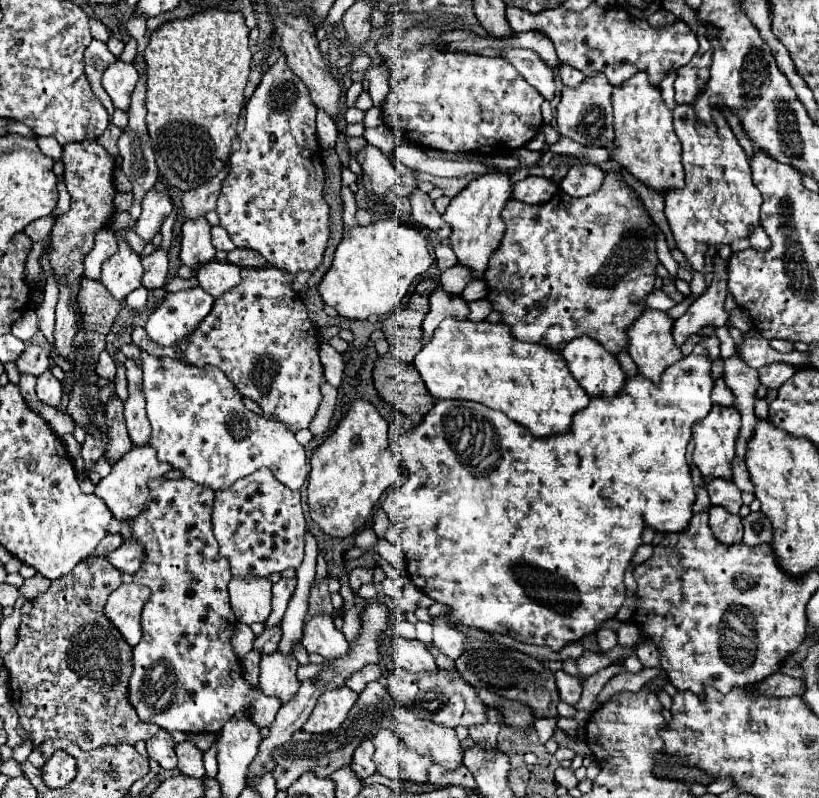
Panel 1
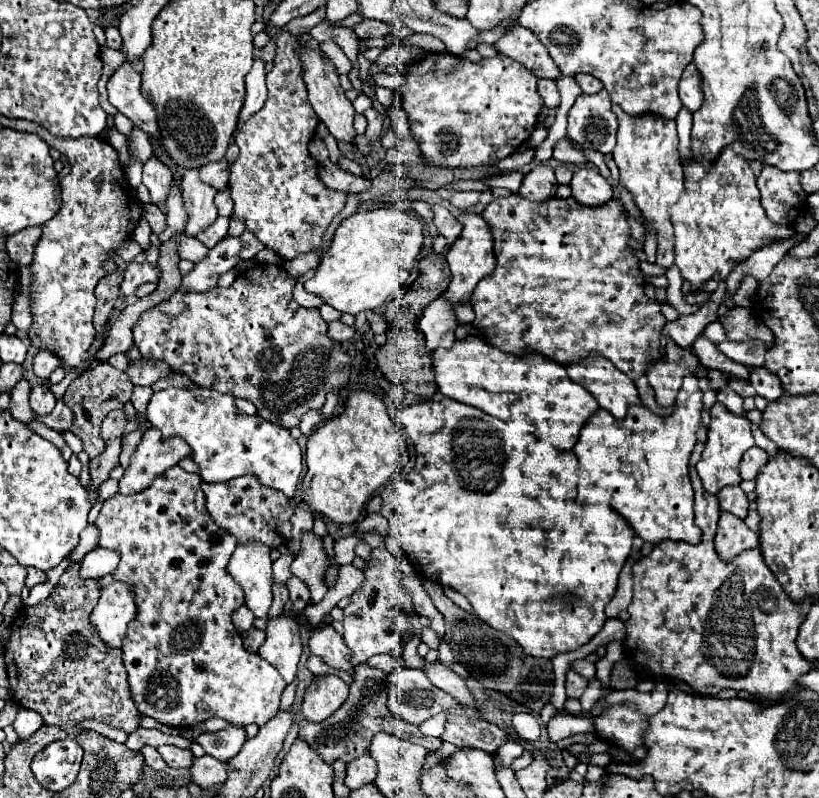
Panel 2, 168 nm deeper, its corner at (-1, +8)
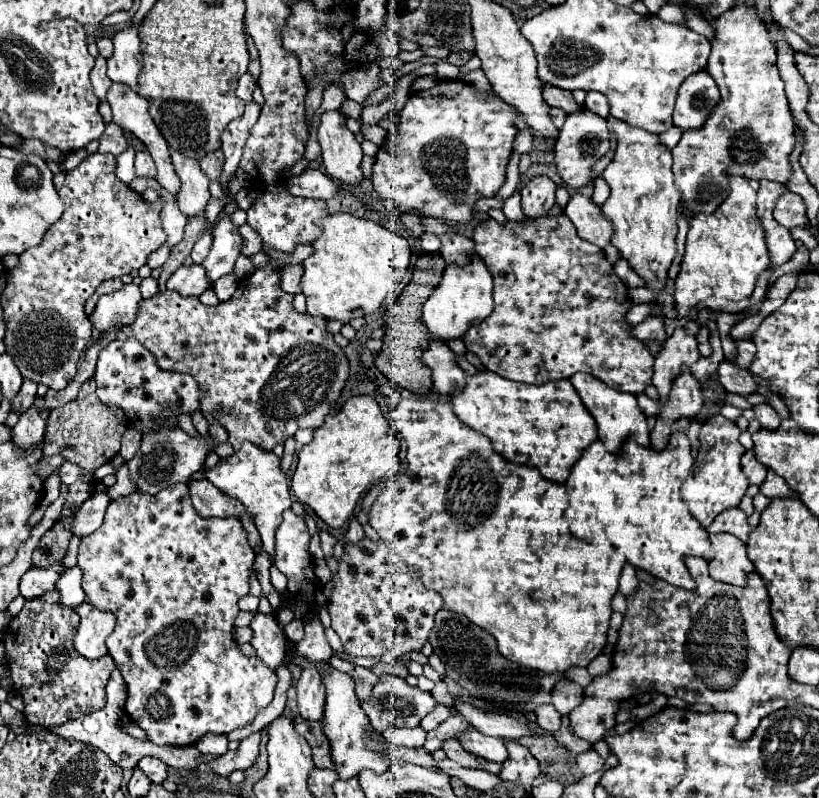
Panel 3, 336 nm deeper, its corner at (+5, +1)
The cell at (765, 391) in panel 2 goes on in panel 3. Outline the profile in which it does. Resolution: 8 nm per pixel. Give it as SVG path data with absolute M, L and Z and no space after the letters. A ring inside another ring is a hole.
M763 402L763 404L757 404L757 406L753 406L753 410L755 410L755 418L761 422L761 426L765 426L765 428L777 428L779 426L779 414L775 412L775 408L771 406L771 404L767 404L767 402Z

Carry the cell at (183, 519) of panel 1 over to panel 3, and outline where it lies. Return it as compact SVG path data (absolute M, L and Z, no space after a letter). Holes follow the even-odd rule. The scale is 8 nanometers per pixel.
M173 484L155 496L133 492L125 498L113 500L105 512L103 524L93 534L81 538L77 564L83 570L83 590L93 606L97 606L101 610L111 610L117 616L115 630L107 638L107 650L109 650L109 656L115 660L115 664L127 684L125 712L137 726L141 726L147 732L151 742L173 744L173 746L191 746L207 732L229 734L237 728L245 728L247 724L251 724L255 720L257 712L271 704L273 690L277 684L275 672L269 670L259 658L243 656L237 648L237 642L233 640L233 626L235 626L235 618L239 614L237 602L241 596L249 594L249 572L251 572L253 562L255 562L255 552L251 550L251 546L247 542L247 532L243 530L241 522L233 520L233 518L227 518L227 520L225 518L201 518L191 504L187 484Z

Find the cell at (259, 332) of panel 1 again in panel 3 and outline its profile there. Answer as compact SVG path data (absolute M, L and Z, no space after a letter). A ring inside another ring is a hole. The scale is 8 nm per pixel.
M301 244L295 248L293 254L269 254L271 258L271 264L265 266L265 268L257 268L251 276L239 280L239 286L237 286L237 292L233 294L233 298L229 298L227 302L219 302L217 306L205 306L201 304L199 298L193 298L193 296L181 296L177 290L167 290L167 292L161 292L161 294L155 294L153 298L149 300L143 300L141 306L139 306L139 314L135 318L133 324L125 326L123 328L123 334L129 336L129 338L137 338L155 358L157 358L157 364L163 368L163 370L175 370L175 372L189 372L195 382L199 384L199 390L201 390L201 410L205 414L205 418L209 422L221 422L227 430L229 430L229 442L233 444L233 448L241 446L241 442L249 440L257 446L263 446L265 450L273 450L275 444L279 442L285 442L285 438L293 436L299 428L319 428L325 420L325 416L331 412L331 408L337 404L339 400L339 394L349 378L349 362L347 362L347 356L343 352L343 348L339 348L335 342L333 342L333 336L331 336L331 346L325 346L327 344L327 328L325 328L325 318L321 316L311 316L311 314L299 314L295 308L293 308L293 296L283 292L281 286L279 286L279 266L283 264L299 264L302 263L307 257L313 253L313 247L310 244Z

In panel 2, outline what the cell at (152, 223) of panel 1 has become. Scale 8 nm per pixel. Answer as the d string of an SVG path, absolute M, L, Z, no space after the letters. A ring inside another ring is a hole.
M151 157L145 165L143 165L143 185L149 189L151 193L151 203L165 203L169 191L171 191L171 171L167 165L163 165L157 157Z

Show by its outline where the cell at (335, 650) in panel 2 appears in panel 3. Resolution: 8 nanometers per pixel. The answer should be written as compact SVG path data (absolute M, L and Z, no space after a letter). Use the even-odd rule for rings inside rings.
M301 658L301 668L307 668L307 666L313 666L321 672L321 678L323 678L323 684L327 688L327 702L325 702L325 718L323 718L323 730L331 742L331 750L333 750L333 762L335 762L335 770L339 772L339 778L347 780L351 776L357 776L359 770L363 768L369 768L373 772L383 772L379 770L379 764L385 762L383 760L383 754L387 754L389 750L381 750L381 752L369 752L363 748L363 728L369 724L367 720L367 714L363 712L361 704L359 704L359 698L355 694L355 680L345 674L345 672L339 672L335 670L329 662L311 662L307 658Z

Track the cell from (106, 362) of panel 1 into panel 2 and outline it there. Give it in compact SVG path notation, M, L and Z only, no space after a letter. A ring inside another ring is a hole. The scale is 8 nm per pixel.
M97 363L83 375L79 375L71 385L67 387L67 393L63 395L65 405L75 413L75 421L69 431L73 431L83 441L83 451L89 455L89 459L101 455L105 451L105 441L101 439L101 423L111 411L123 411L125 403L131 401L133 385L129 383L129 377L111 367L109 363Z

